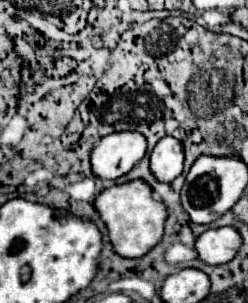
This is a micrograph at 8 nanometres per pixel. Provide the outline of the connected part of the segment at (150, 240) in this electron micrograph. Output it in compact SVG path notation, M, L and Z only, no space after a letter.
M128 181L124 185L104 189L102 193L96 195L94 207L102 217L102 221L106 223L110 243L120 257L128 259L142 257L162 239L166 207L164 203L152 199L152 189L144 181Z

